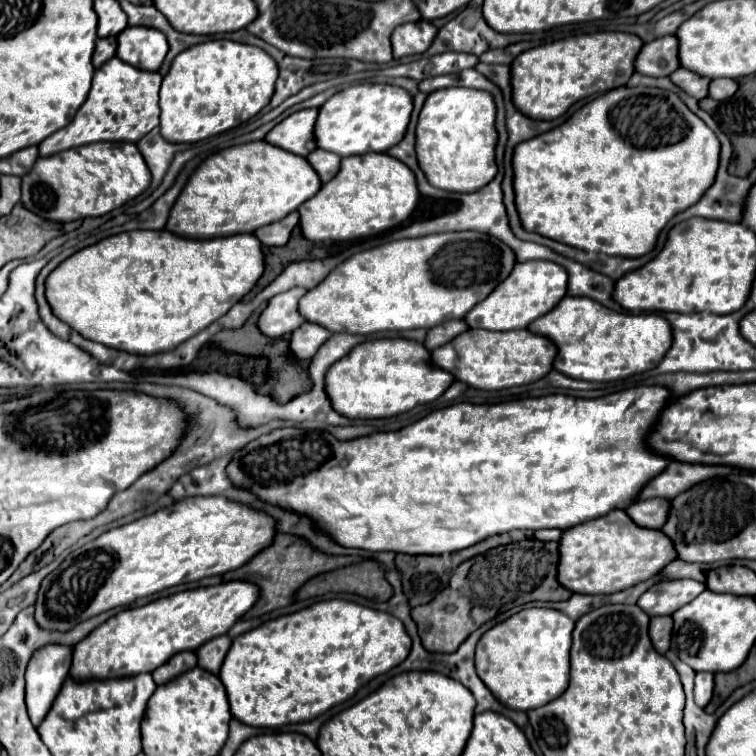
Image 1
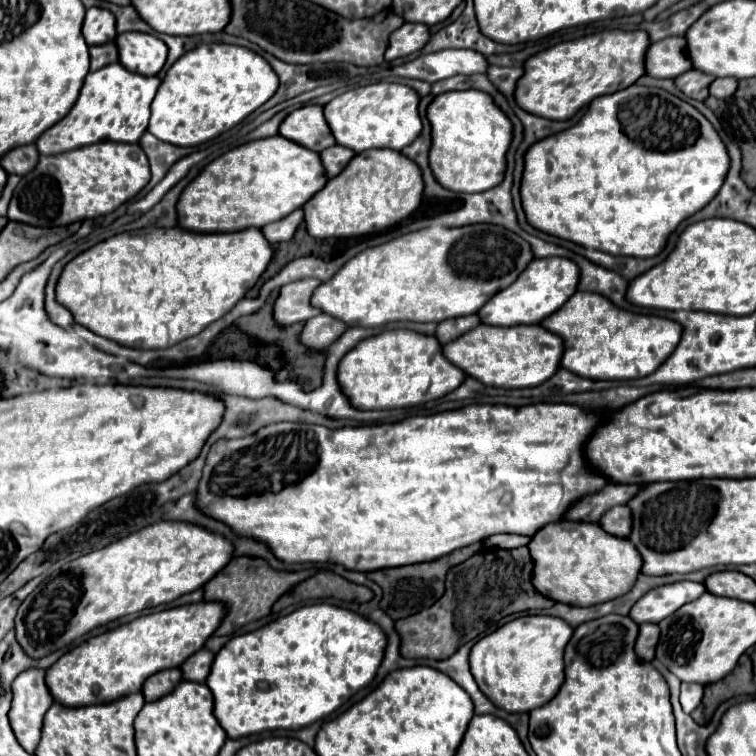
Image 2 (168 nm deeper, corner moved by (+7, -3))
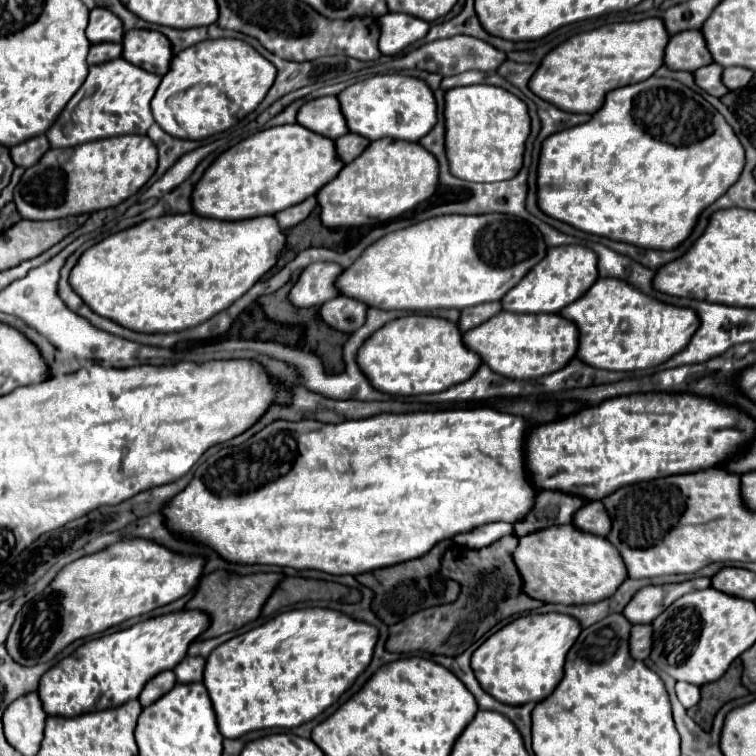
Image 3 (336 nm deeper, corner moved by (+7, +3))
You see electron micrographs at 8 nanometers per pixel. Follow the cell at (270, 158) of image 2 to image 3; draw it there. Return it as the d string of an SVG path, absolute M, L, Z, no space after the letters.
M285 124L275 126L257 132L255 136L245 138L237 146L225 150L221 156L215 158L215 162L205 170L201 180L197 182L193 194L191 194L191 206L193 212L203 218L217 218L217 220L245 220L265 214L277 214L283 208L295 206L309 196L313 196L321 186L331 182L339 170L343 168L343 162L335 154L335 144L329 138L323 138L299 124Z

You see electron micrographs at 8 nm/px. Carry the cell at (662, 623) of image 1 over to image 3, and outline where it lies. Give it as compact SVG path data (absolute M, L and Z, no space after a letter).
M637 624L631 630L631 640L629 640L629 648L631 648L631 656L635 660L645 660L651 652L653 646L653 626L651 624Z

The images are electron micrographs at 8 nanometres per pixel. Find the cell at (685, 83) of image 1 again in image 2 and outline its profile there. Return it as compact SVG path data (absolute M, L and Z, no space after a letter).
M689 70L687 74L681 74L679 78L675 78L677 88L695 100L707 100L709 96L709 84L715 80L715 76L699 72L699 70Z

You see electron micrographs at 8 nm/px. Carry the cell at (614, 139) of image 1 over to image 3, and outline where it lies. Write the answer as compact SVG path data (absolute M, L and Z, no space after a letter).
M651 76L633 86L611 90L589 122L543 140L537 166L537 206L547 216L589 234L639 248L673 250L691 234L703 208L737 180L743 164L745 152L739 138L701 94L677 80Z

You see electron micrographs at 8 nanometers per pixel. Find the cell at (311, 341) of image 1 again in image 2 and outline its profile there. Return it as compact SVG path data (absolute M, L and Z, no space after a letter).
M319 314L305 322L305 328L301 332L301 342L313 350L325 350L345 330L347 330L345 322L341 322L329 314Z

